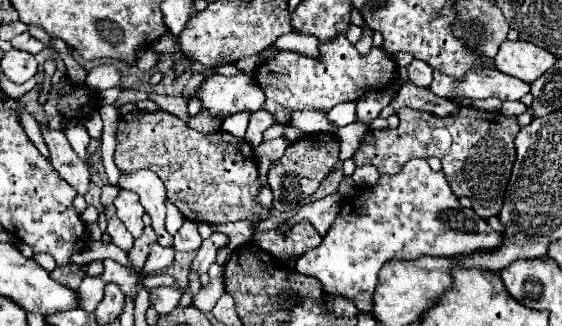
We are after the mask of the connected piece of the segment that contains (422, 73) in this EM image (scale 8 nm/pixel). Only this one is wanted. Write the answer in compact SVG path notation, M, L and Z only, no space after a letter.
M412 60L412 64L406 68L408 70L408 80L416 86L422 86L422 88L428 88L430 82L432 82L432 68L422 62L422 60Z

